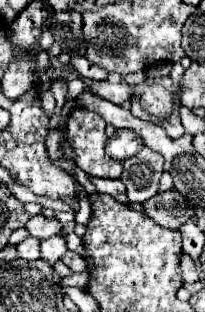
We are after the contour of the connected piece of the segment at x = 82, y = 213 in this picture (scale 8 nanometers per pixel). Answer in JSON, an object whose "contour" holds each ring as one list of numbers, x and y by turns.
{"contour":[[81,194,81,196,79,196,79,212,77,212,75,220,77,220,77,224,87,226,87,224,89,224,89,218,91,218,91,208,89,208,87,196,85,196,85,194]]}

